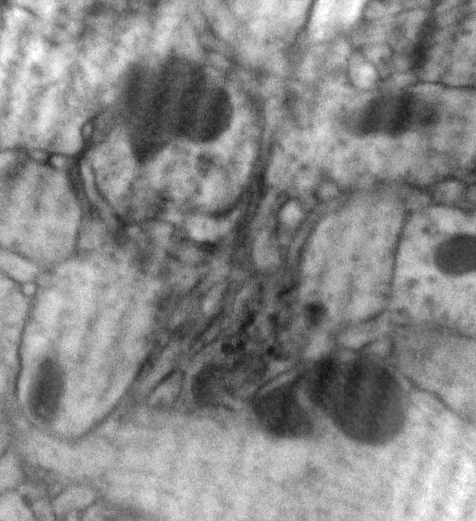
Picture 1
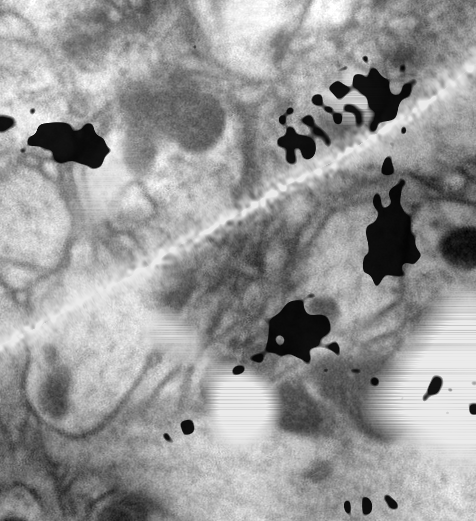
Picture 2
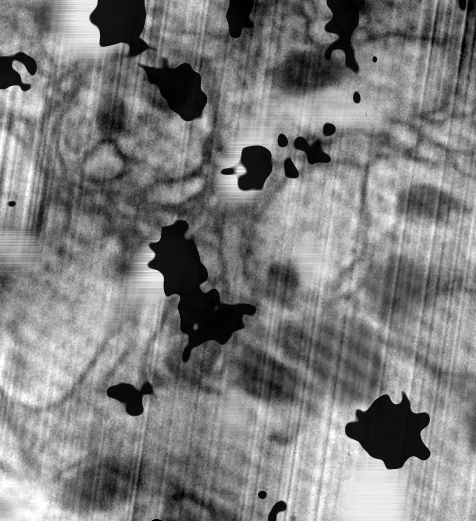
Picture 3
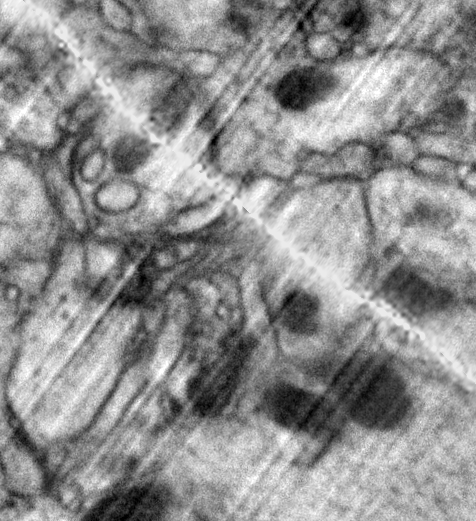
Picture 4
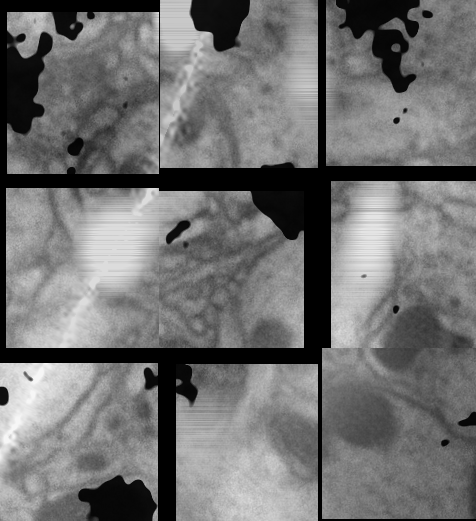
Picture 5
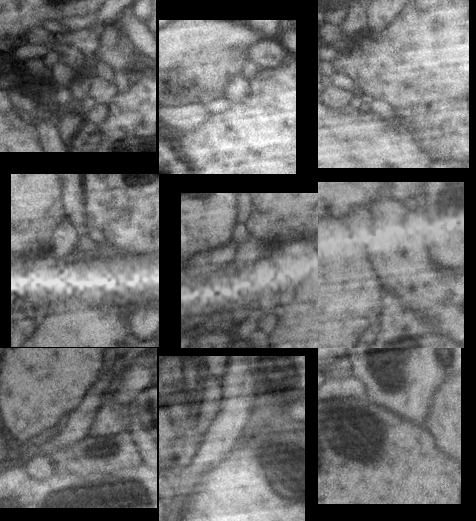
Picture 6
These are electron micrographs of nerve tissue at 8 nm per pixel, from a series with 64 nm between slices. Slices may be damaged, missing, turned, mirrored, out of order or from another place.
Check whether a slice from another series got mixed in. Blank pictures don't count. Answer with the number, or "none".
none

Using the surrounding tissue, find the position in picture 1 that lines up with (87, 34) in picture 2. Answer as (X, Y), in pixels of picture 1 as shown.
(96, 28)

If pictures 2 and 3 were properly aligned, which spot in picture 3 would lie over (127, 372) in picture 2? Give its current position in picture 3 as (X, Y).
(89, 343)

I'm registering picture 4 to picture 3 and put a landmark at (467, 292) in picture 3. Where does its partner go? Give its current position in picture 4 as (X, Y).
(472, 303)

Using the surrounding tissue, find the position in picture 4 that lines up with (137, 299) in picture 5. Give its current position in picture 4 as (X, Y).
(141, 297)

